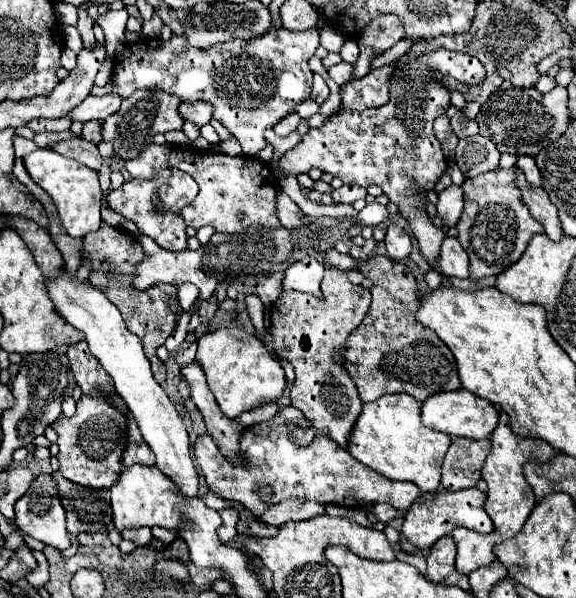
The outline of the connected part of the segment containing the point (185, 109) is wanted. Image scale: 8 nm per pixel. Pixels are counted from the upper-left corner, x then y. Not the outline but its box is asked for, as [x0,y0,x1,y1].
[179,101,211,127]

